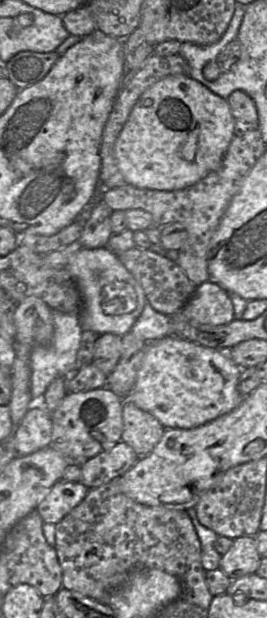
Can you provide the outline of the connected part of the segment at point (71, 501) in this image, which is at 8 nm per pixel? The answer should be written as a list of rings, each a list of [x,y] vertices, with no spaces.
[[[58,481],[36,509],[44,523],[56,525],[84,500],[88,492],[81,481]]]

